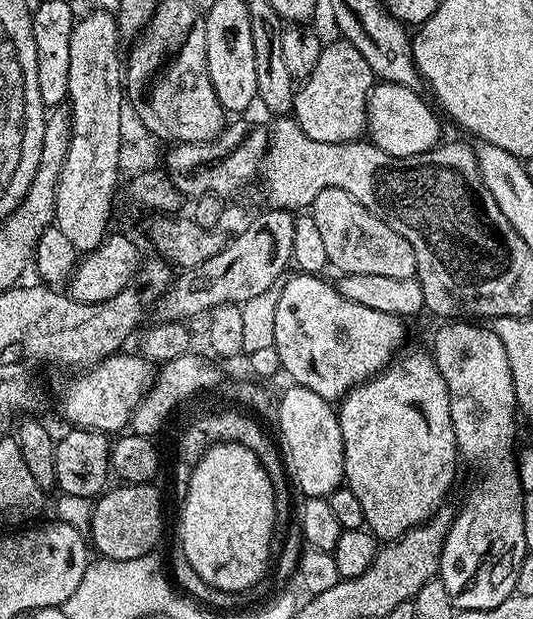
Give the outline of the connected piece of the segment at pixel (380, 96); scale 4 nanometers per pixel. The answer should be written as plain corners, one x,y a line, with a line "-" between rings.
376,81
371,87
367,97
365,134
374,146
381,148
381,152
389,156
404,158
405,156
417,156
421,152
429,152
434,146
440,145
440,115
433,109
432,103
426,97
423,99
421,95
419,90
410,90
401,84
392,82

